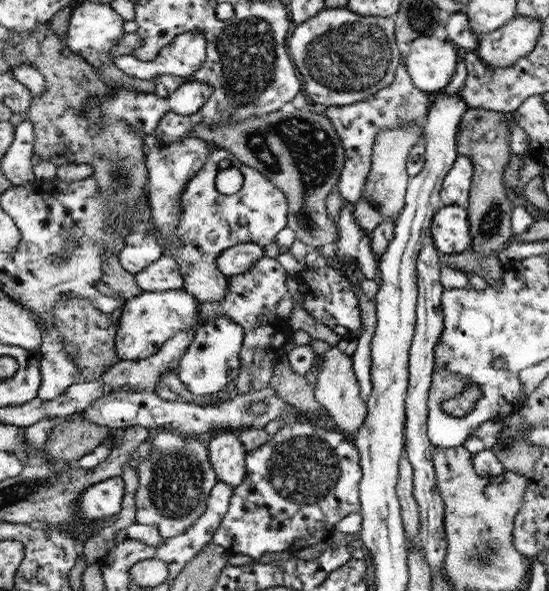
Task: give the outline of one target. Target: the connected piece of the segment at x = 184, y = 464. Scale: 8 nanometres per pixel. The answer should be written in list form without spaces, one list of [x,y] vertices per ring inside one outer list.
[[[169,427],[152,431],[147,440],[151,442],[151,453],[133,467],[139,476],[135,521],[156,527],[163,539],[181,535],[200,519],[212,488],[219,482],[209,461],[208,447],[196,437],[180,435]]]

